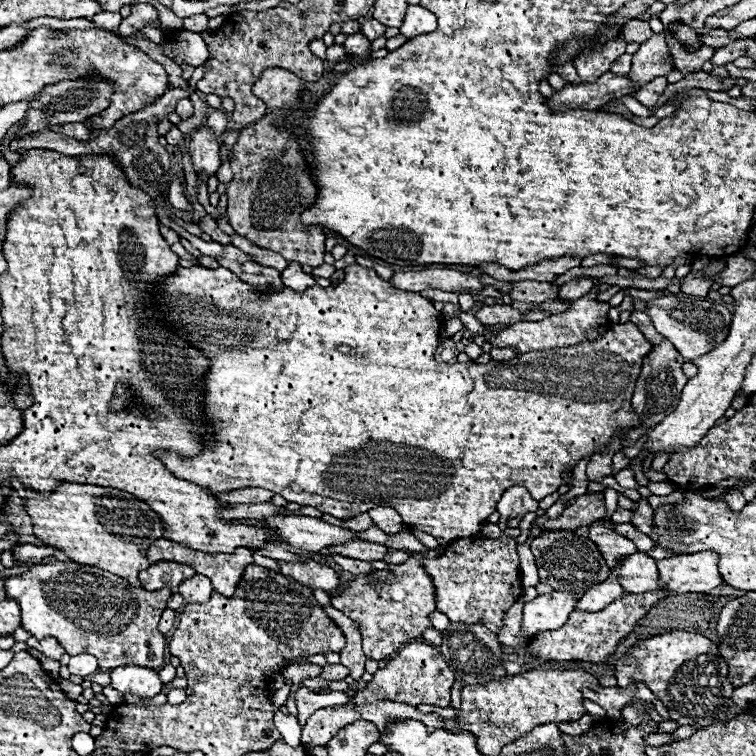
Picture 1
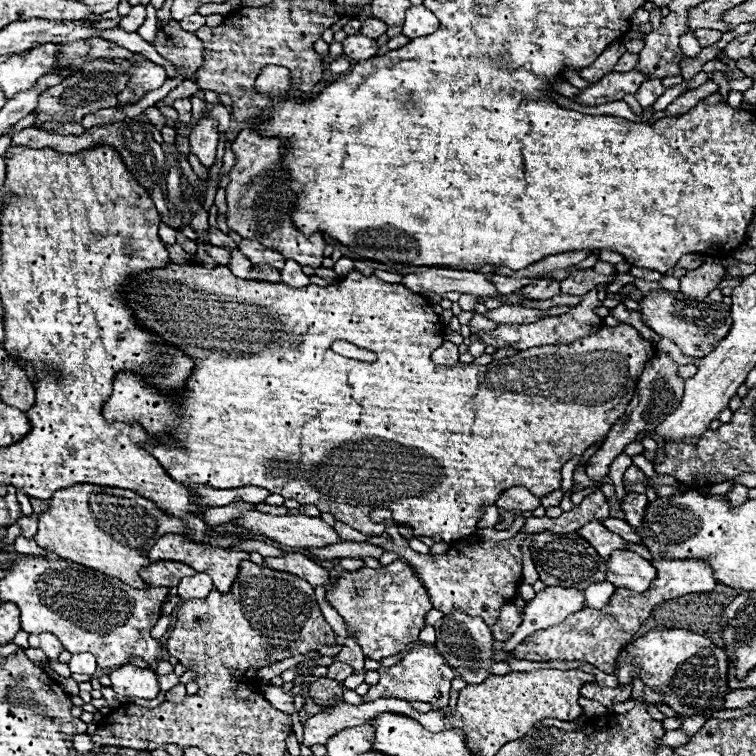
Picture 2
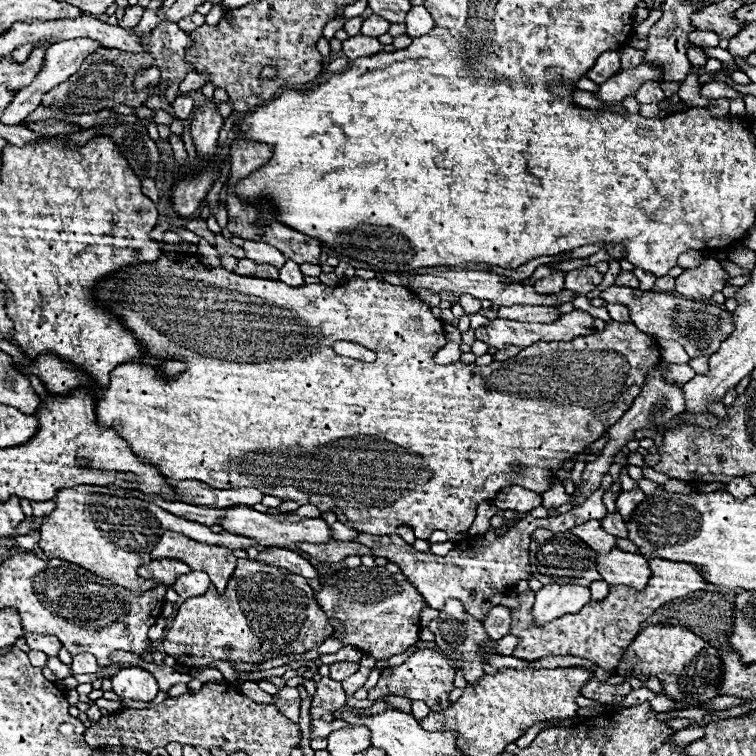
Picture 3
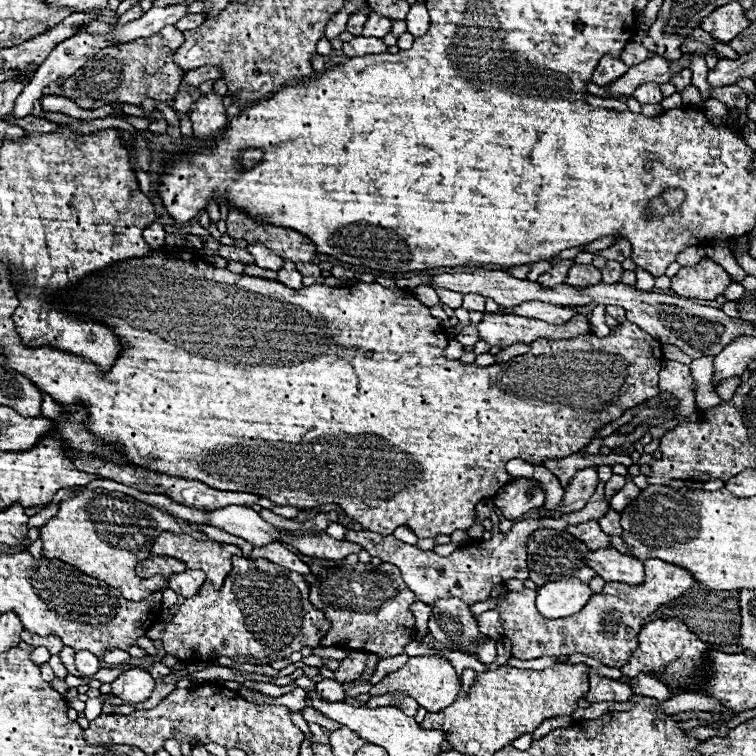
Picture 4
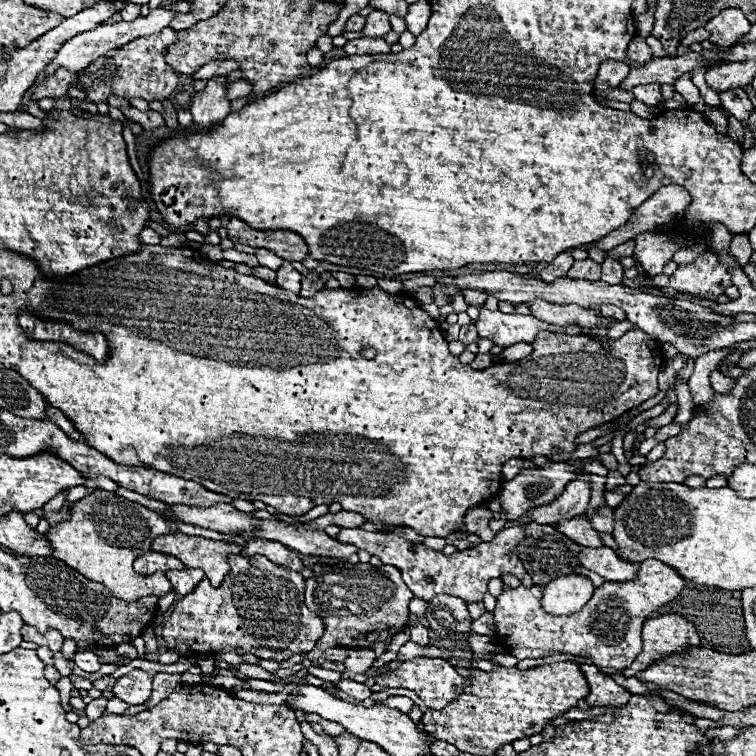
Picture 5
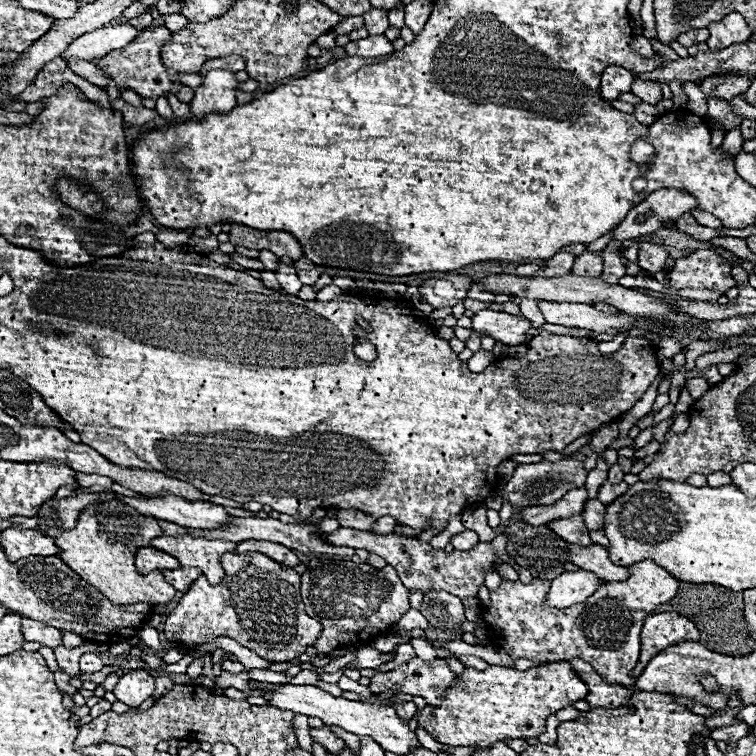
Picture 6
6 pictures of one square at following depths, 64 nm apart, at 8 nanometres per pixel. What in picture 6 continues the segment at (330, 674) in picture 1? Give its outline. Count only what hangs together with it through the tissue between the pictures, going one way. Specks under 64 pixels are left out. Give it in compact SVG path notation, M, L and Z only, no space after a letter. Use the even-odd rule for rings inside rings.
M360 648L358 652L356 652L356 664L358 664L358 668L362 670L362 668L370 668L370 670L374 670L374 668L378 668L378 666L382 666L382 664L388 664L388 662L392 662L396 656L394 654L384 654L384 652L380 652L380 650L376 650L376 648Z

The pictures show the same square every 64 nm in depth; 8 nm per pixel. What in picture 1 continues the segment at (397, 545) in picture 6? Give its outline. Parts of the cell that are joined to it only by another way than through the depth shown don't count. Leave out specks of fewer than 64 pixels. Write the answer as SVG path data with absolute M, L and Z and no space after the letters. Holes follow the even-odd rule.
M382 506L382 508L374 508L374 510L370 510L368 514L370 514L372 522L374 522L380 530L384 530L388 536L398 534L398 532L396 532L396 524L394 524L394 522L400 522L402 518L398 516L398 512L396 512L396 510ZM480 535L454 540L446 546L444 554L424 560L436 590L436 610L444 612L452 622L480 622L492 632L498 632L504 612L522 594L519 564L516 538L488 540Z

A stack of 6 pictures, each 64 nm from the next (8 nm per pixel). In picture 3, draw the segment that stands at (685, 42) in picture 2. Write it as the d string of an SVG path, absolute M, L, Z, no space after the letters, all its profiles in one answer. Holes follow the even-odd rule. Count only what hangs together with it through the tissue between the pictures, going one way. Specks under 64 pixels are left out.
M688 46L688 60L690 60L690 64L698 70L698 76L700 74L706 74L706 56L704 56L704 52L700 50L700 48L694 48L694 46Z

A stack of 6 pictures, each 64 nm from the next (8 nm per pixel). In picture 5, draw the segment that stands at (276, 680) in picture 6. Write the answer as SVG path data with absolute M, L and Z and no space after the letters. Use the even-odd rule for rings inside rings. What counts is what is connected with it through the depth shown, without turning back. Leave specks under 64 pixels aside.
M226 664L228 668L232 668L232 670L238 670L240 674L244 674L244 676L248 676L248 678L256 678L256 680L278 680L272 672L268 672L268 670L264 670L264 668L260 668L260 666L250 666L250 664Z

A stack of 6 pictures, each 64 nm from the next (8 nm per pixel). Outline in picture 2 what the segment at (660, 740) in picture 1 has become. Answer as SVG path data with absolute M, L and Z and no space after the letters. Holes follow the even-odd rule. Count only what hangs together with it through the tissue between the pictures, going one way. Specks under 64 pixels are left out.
M670 730L670 732L664 736L664 740L666 740L666 744L678 748L678 746L688 744L688 742L692 740L692 734L686 734L686 732L682 732L682 730Z

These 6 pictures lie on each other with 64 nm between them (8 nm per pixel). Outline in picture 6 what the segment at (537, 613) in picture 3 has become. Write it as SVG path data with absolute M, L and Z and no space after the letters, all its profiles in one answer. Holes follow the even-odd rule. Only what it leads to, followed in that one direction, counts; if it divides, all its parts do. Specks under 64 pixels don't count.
M576 570L576 572L562 572L552 580L550 594L548 594L548 604L554 608L568 608L576 602L584 602L588 596L592 596L598 586L604 580L594 576L592 572L586 570Z

